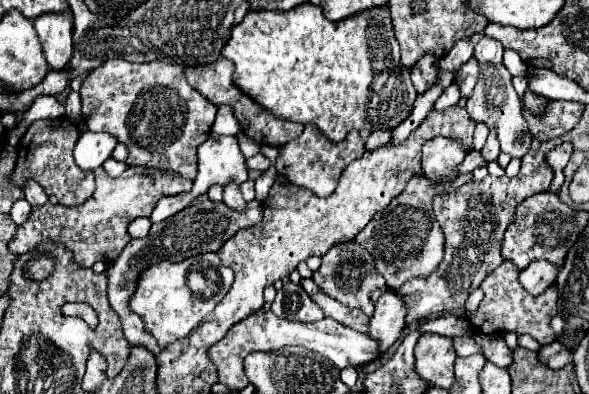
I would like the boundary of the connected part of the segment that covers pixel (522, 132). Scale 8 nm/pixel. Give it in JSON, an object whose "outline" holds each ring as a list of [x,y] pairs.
{"outline":[[[484,36],[476,43],[474,57],[480,63],[480,77],[478,77],[478,83],[474,87],[472,97],[466,101],[466,111],[468,111],[472,121],[482,121],[486,125],[494,125],[496,133],[498,133],[500,149],[504,153],[510,153],[512,157],[520,159],[530,149],[532,135],[528,131],[524,117],[522,117],[522,101],[512,87],[512,75],[504,67],[502,55],[504,55],[504,47],[496,39]]]}

